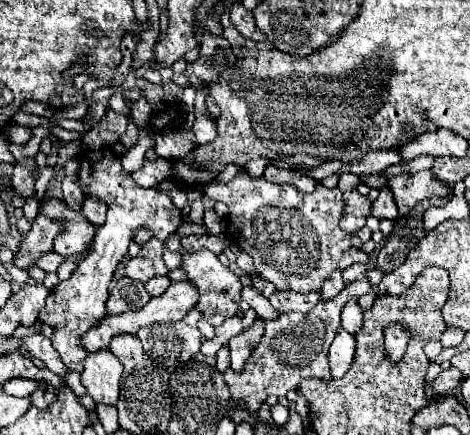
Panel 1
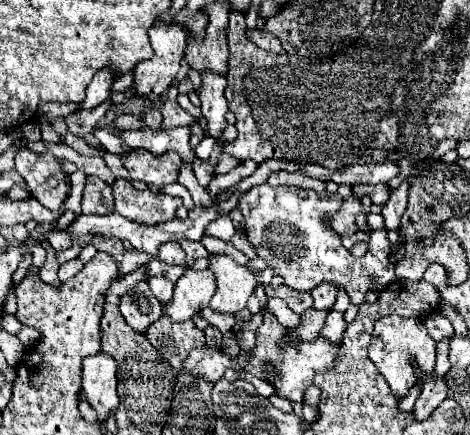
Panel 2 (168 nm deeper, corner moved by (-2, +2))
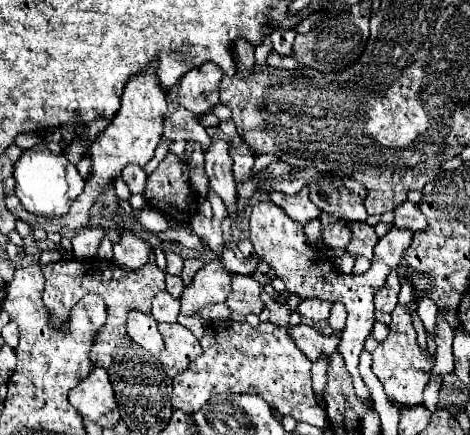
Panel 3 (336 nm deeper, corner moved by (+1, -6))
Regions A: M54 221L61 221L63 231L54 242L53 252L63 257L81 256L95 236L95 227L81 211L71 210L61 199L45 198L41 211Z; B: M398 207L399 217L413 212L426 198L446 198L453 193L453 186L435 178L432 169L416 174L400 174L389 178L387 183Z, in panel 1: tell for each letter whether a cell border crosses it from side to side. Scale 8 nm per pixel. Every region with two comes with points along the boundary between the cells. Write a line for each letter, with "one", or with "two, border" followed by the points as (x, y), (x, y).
A: one
B: one

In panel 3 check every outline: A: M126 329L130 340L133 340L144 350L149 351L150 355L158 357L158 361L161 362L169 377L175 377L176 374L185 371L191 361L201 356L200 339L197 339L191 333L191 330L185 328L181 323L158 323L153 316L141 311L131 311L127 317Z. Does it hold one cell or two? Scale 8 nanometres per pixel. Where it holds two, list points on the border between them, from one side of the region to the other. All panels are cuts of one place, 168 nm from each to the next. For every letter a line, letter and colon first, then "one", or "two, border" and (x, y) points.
A: two, border (158, 323), (157, 329), (164, 341), (164, 347), (158, 356)

